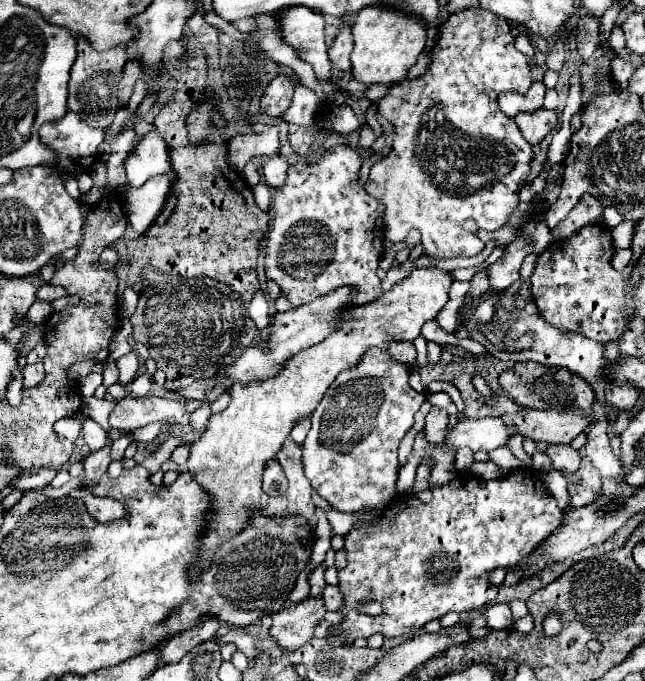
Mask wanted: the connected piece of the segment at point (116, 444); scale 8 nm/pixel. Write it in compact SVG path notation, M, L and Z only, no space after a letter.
M122 436L119 439L113 441L111 446L111 459L113 461L121 460L124 458L124 452L128 447L130 441L127 437Z

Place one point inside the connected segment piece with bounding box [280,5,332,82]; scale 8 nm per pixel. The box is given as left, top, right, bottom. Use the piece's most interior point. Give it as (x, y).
(303, 29)

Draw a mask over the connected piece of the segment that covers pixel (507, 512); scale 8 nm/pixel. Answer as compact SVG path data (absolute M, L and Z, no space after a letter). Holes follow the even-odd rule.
M510 471L502 479L484 481L474 475L458 475L446 485L436 485L430 489L432 501L422 503L414 495L400 495L376 523L356 523L346 535L348 565L338 573L340 589L344 593L344 623L330 627L330 631L344 631L348 643L358 637L370 637L382 633L384 637L408 635L424 627L432 619L456 611L472 611L490 603L498 587L488 583L488 573L496 567L512 567L524 555L534 551L540 541L544 541L562 521L564 509L558 507L554 495L546 487L536 487L532 475L520 471ZM366 601L378 601L382 613L370 617L358 607Z

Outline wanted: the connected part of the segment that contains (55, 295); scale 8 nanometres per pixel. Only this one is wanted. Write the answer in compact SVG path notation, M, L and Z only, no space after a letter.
M44 283L40 289L38 289L38 299L44 299L44 301L54 301L54 299L60 299L60 297L66 297L66 289L64 287L56 287L56 285L50 285L50 283Z

